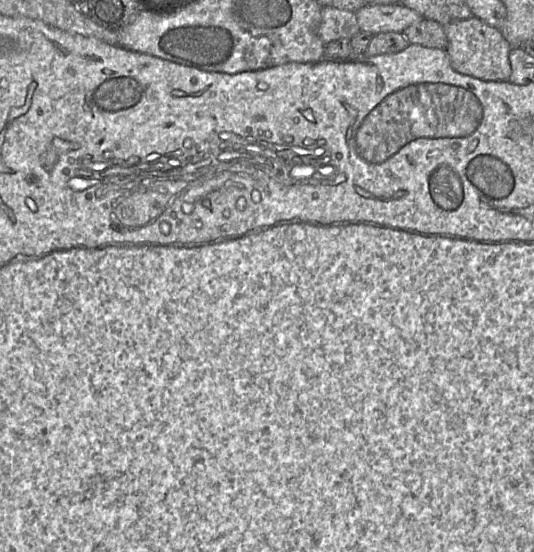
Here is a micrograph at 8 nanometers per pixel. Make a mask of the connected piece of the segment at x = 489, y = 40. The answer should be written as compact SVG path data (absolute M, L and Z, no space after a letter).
M471 16L443 25L447 46L445 48L451 66L459 73L484 81L508 81L511 75L509 53L512 46L500 29L492 27L481 19Z

